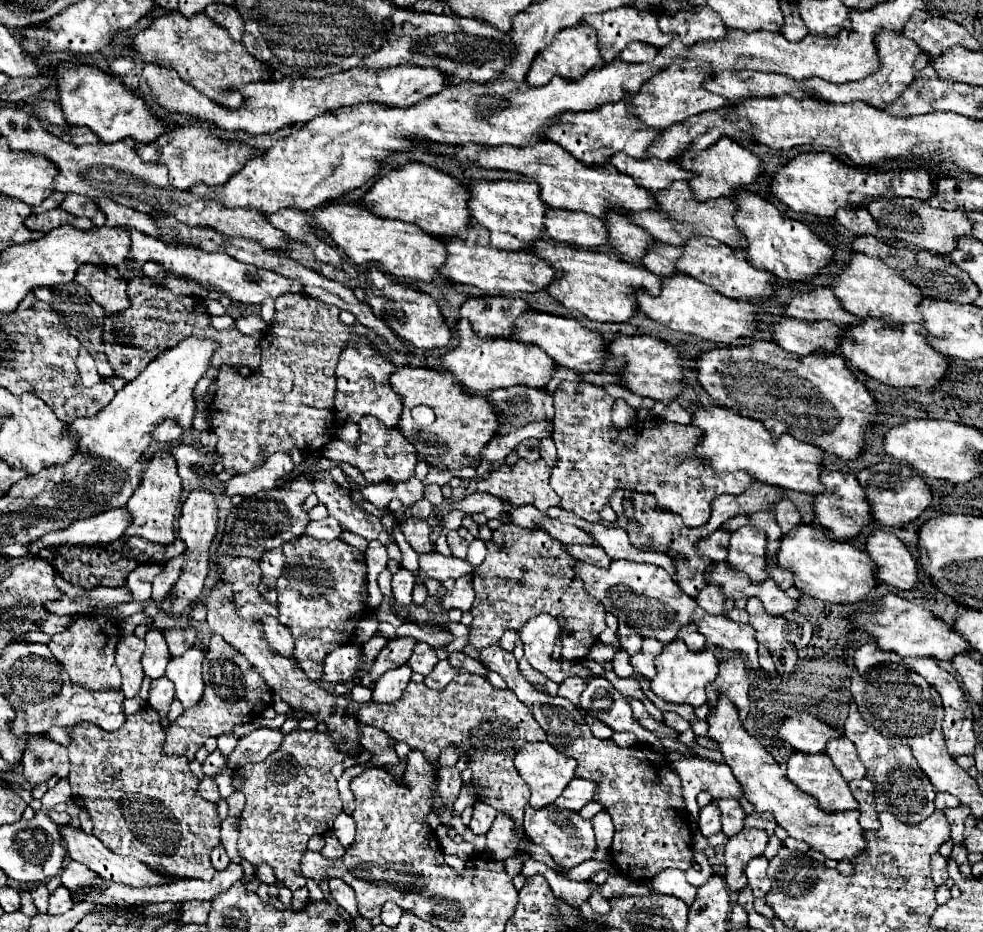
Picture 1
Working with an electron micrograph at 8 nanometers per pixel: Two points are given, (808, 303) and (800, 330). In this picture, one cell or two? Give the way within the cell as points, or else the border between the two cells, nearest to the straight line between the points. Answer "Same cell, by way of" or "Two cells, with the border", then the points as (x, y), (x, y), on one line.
Two cells, with the border (783, 316), (795, 317), (798, 319), (803, 319), (804, 321), (826, 320), (841, 326)

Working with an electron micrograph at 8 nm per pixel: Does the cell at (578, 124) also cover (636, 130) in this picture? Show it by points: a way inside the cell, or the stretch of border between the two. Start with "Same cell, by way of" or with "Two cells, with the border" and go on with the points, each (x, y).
Same cell, by way of (607, 133)

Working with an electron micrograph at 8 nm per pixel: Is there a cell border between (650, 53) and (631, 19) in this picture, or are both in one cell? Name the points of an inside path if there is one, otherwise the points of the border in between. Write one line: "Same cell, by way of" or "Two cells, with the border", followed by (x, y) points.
Two cells, with the border (619, 58), (619, 54), (630, 43), (636, 41), (641, 41), (642, 43), (647, 43), (649, 46), (654, 46), (658, 48)

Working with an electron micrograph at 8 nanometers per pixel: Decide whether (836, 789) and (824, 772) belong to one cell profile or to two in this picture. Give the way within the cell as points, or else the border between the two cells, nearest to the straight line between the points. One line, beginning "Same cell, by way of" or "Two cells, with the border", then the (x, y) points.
Same cell, by way of (834, 780)

